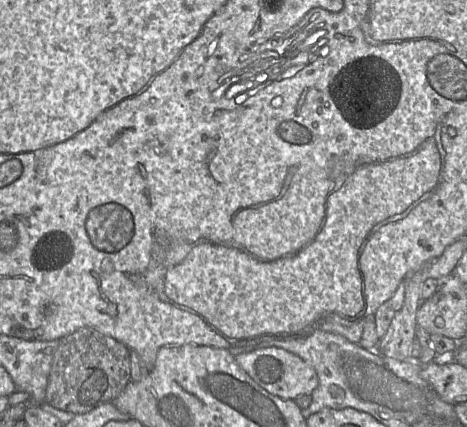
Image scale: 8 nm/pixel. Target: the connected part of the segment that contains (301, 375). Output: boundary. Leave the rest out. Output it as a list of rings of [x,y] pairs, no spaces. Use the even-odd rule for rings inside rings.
[[[259,347],[237,354],[235,360],[258,385],[282,399],[294,400],[300,395],[311,395],[319,384],[318,375],[311,365],[282,348]]]

